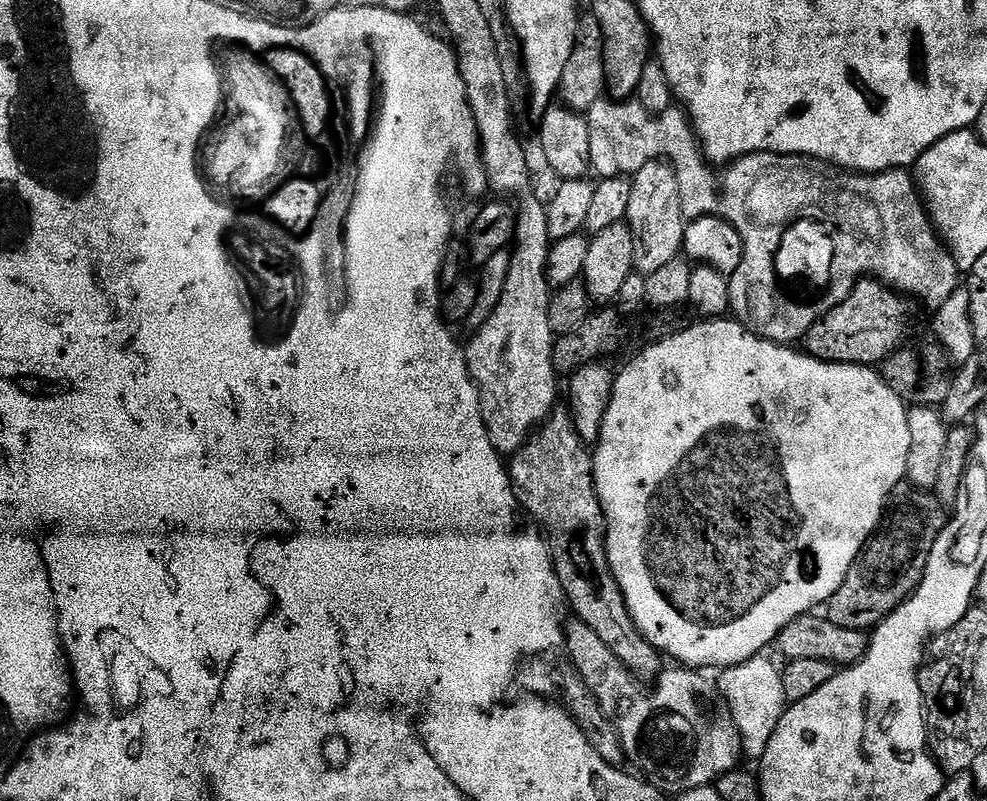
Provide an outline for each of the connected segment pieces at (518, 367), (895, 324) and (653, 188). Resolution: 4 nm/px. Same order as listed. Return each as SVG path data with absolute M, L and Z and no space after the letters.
M524 196L516 208L516 239L511 249L509 277L506 278L505 290L502 291L501 301L497 309L474 338L466 344L468 372L476 383L480 395L482 418L486 422L486 430L490 434L490 442L501 454L517 452L529 436L547 420L548 415L557 407L556 379L558 373L552 364L552 345L554 333L550 326L548 301L550 289L546 278L546 262L548 252L552 248L550 229L546 223L548 209L545 201L536 196Z
M865 278L857 282L854 290L834 310L827 312L805 334L802 348L807 355L815 360L825 360L828 364L863 364L865 366L883 365L884 359L900 349L900 345L913 339L916 328L917 305L911 299L905 298L895 288L882 280Z
M655 160L631 177L630 206L626 223L634 234L633 269L646 277L654 274L666 262L674 262L681 255L684 246L686 217L682 210L682 198L678 190L678 178L671 164Z

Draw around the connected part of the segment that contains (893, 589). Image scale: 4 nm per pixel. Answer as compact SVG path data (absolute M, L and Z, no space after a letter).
M904 482L899 484L896 489L902 494L910 496L908 498L910 506L906 510L906 518L902 516L902 522L904 522L902 530L898 530L896 534L894 532L888 534L884 530L882 534L873 533L868 537L863 550L858 554L858 558L854 558L842 586L838 586L836 593L827 602L826 615L830 622L834 622L834 626L846 626L861 630L875 629L876 625L881 624L899 604L903 604L922 582L930 558L930 550L934 550L934 542L945 526L946 514L938 514L938 505L941 503L934 502L934 498L928 498L928 492L925 496L918 494L918 488L912 492L904 492Z

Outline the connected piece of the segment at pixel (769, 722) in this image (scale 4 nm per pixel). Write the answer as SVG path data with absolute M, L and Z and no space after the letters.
M761 654L723 669L718 676L718 687L730 714L734 714L734 722L744 743L744 756L752 762L759 761L766 754L766 746L770 746L770 738L774 738L774 730L778 730L778 722L786 711L781 669Z

